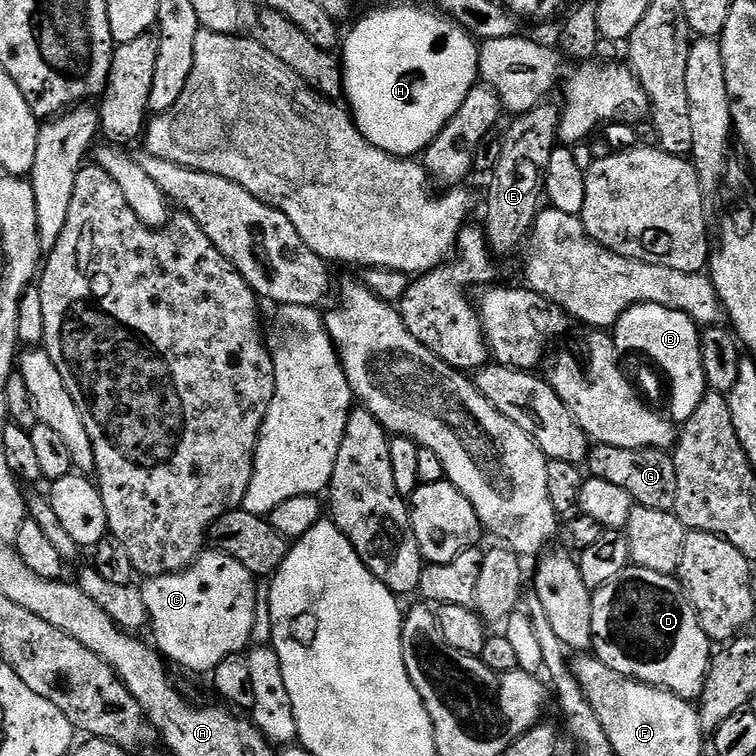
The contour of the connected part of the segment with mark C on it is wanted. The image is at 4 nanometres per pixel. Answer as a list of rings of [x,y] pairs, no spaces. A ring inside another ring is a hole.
[[[206,560],[197,562],[182,572],[147,577],[143,581],[144,584],[139,585],[139,590],[142,594],[142,602],[146,602],[150,632],[156,635],[154,644],[160,655],[171,661],[173,665],[181,664],[192,672],[211,674],[218,666],[218,662],[222,662],[222,658],[239,656],[245,651],[244,647],[249,647],[251,627],[254,626],[255,620],[258,580],[251,574],[216,576],[215,562]]]

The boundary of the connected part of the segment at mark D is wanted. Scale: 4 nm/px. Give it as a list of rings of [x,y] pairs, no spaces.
[[[630,566],[622,570],[614,582],[606,582],[606,586],[592,592],[591,651],[599,660],[606,662],[606,666],[618,670],[618,674],[652,684],[655,688],[665,688],[678,698],[696,702],[700,699],[704,680],[712,667],[714,644],[709,640],[706,630],[702,630],[698,614],[675,575],[667,576],[658,574],[658,570]]]

